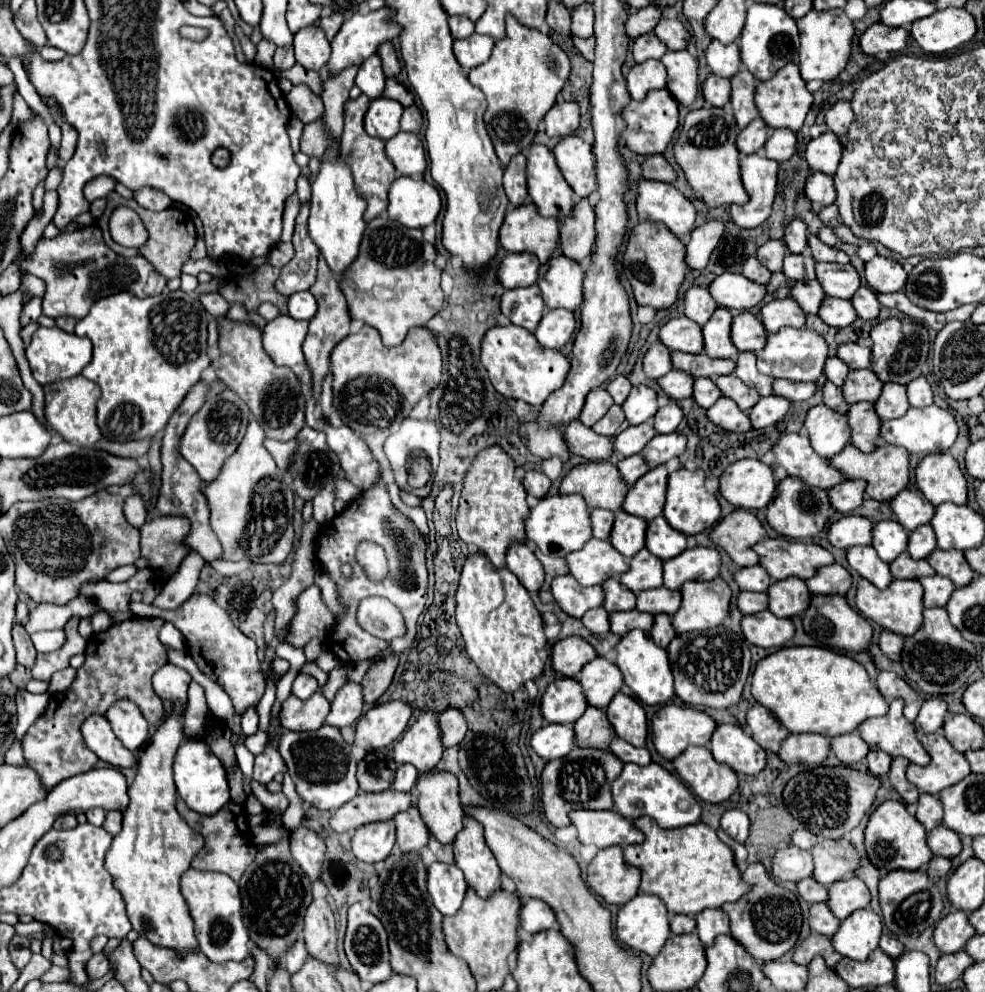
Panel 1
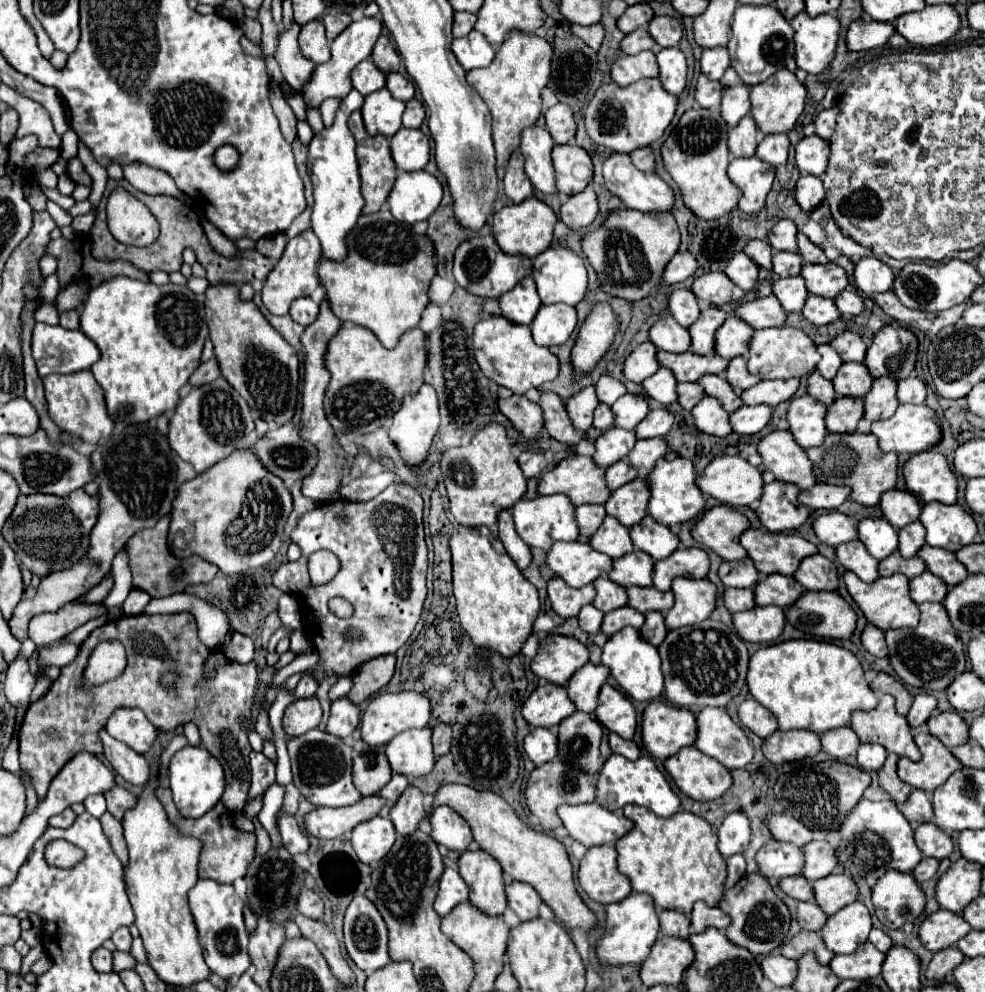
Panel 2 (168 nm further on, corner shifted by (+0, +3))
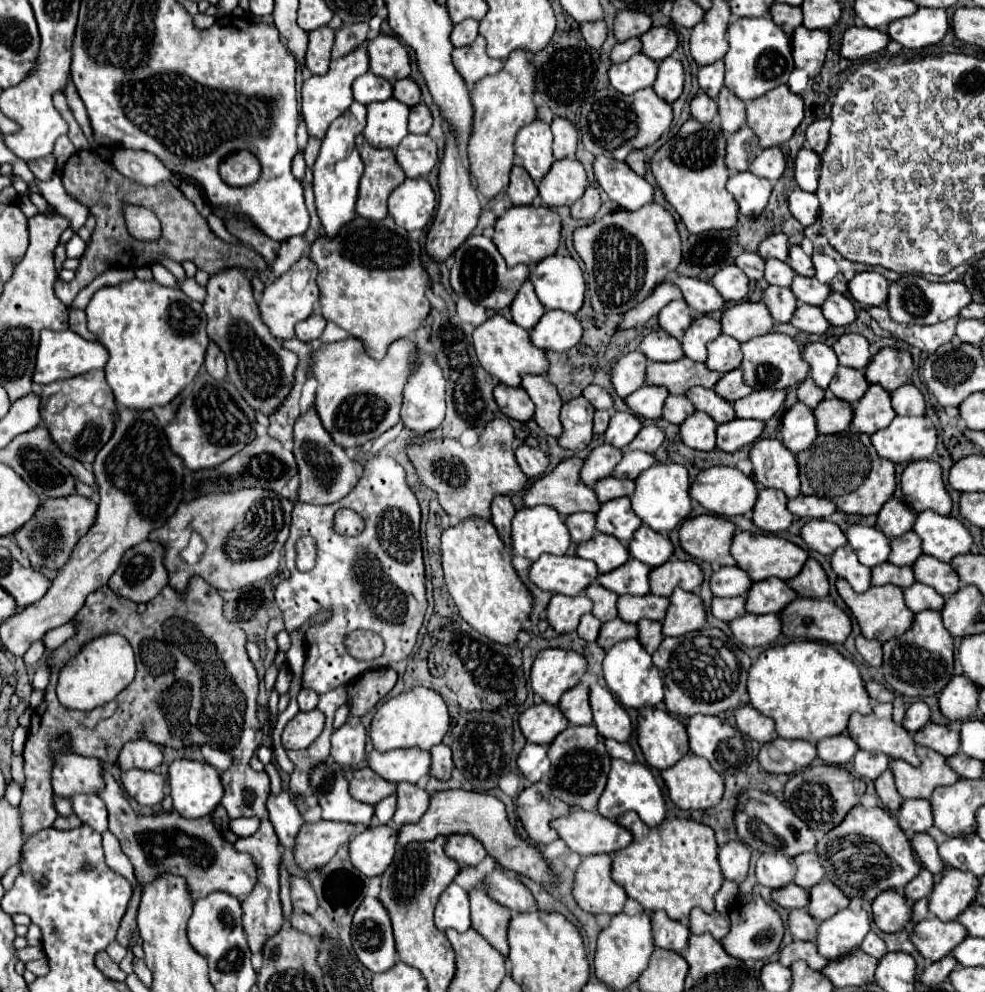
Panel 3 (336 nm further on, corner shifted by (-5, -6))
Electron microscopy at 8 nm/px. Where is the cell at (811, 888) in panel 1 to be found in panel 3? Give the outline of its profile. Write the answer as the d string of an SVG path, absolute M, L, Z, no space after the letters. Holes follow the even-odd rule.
M788 884L786 888L778 888L772 892L772 900L776 904L780 904L782 908L794 910L794 908L808 908L810 904L810 894L808 890L796 886L796 884Z

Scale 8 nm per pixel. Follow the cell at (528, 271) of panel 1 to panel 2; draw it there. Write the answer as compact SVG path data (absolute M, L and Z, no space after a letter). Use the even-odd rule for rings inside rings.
M475 235L471 239L465 239L457 251L455 251L455 261L453 261L453 275L457 283L469 291L471 295L485 297L485 299L495 299L501 297L503 293L511 291L521 279L529 277L533 271L531 259L521 257L521 255L507 255L499 249L495 243L493 235Z

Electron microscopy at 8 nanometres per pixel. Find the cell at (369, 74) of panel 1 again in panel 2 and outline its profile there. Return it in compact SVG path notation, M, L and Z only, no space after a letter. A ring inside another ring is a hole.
M367 59L351 71L351 83L353 89L357 89L361 95L369 95L385 87L385 75L377 71L377 67Z

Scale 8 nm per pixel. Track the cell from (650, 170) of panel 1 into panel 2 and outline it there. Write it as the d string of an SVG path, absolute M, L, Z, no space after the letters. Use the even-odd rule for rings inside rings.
M641 147L637 151L631 153L631 161L635 167L639 167L641 171L653 171L655 169L655 157L651 147Z

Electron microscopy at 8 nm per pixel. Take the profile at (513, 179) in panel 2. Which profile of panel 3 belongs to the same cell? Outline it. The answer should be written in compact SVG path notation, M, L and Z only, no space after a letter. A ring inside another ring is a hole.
M516 164L510 172L510 184L506 188L506 194L514 206L532 204L534 198L538 196L538 188L534 180L530 180L530 174L520 164Z

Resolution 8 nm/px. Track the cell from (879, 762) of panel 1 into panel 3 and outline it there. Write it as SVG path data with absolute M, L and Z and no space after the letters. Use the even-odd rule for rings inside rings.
M858 750L854 756L854 770L862 778L872 778L876 780L890 764L890 758L886 754L876 754L876 752L866 752Z

